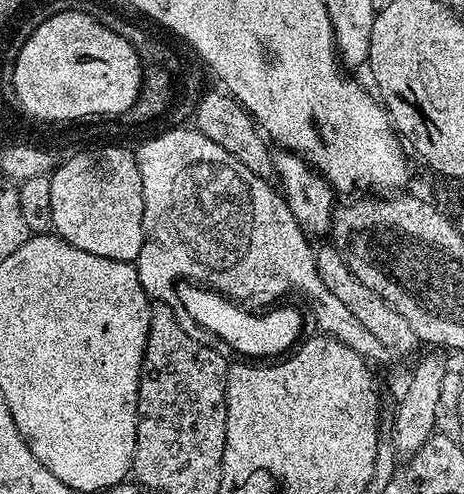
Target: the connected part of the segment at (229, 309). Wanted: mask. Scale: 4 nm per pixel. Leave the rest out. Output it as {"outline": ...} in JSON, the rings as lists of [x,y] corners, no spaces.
{"outline":[[[180,276],[172,278],[168,286],[172,286],[174,296],[195,323],[218,335],[226,346],[228,344],[240,353],[241,357],[250,360],[278,358],[289,353],[301,339],[304,320],[294,307],[284,306],[288,304],[277,305],[267,312],[257,312],[237,305],[233,300],[209,287],[190,282]]]}

